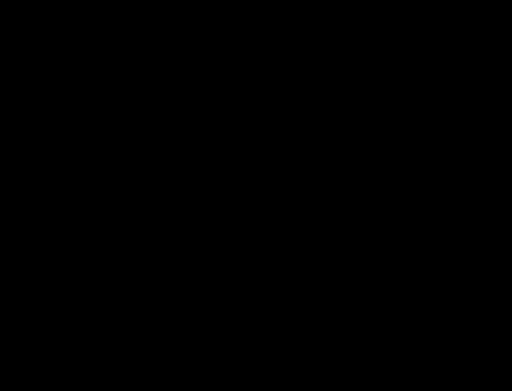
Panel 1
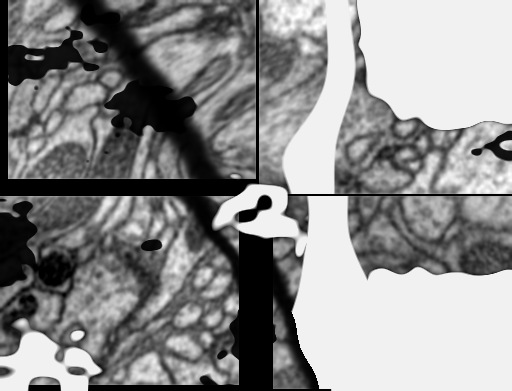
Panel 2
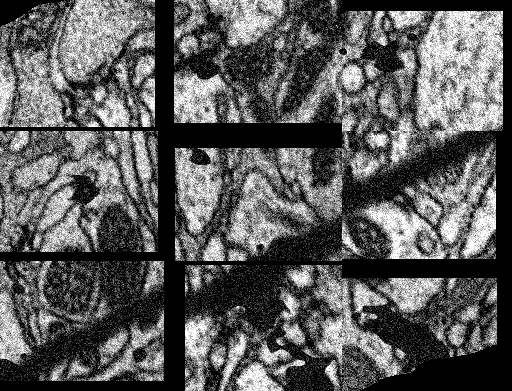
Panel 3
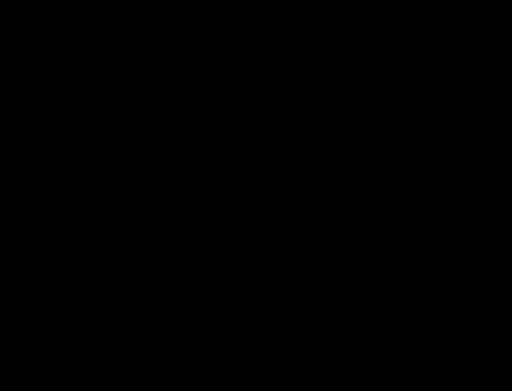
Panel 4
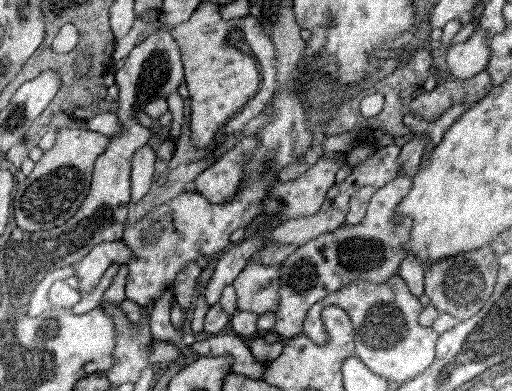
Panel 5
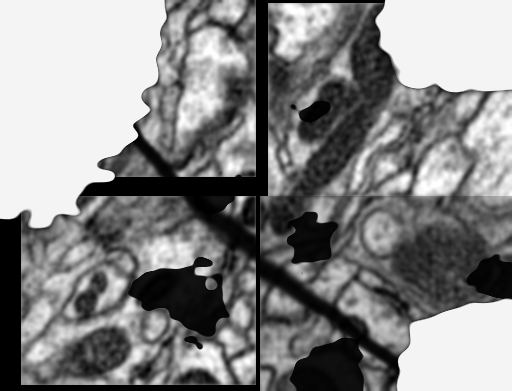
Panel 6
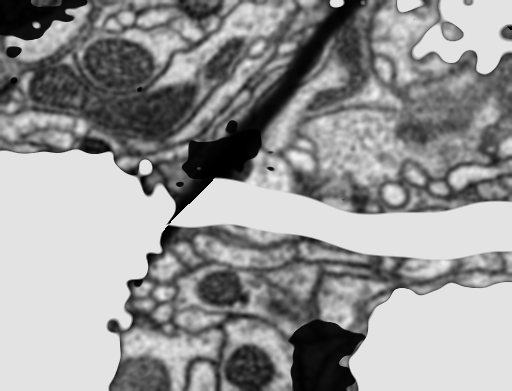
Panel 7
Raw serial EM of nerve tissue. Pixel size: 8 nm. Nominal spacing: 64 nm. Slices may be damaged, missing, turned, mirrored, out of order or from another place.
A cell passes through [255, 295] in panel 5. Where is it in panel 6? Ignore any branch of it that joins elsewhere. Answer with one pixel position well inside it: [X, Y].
[247, 281]

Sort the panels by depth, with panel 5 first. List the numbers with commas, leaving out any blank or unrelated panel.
5, 7, 2, 3, 6

